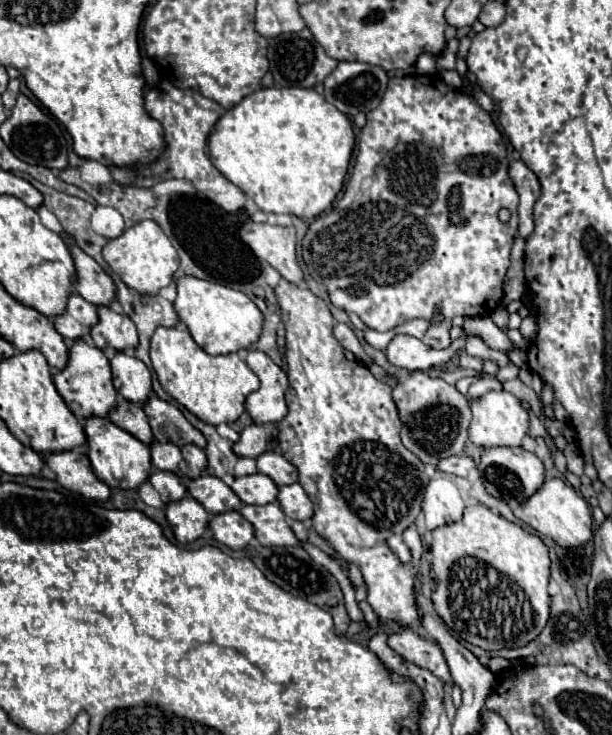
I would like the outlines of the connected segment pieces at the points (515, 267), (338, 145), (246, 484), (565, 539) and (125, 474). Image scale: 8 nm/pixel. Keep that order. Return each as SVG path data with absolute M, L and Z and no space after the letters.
M515 237L513 249L511 249L511 267L507 271L505 279L505 297L501 307L507 307L511 299L519 299L525 291L525 275L523 275L523 249L525 249L525 239Z
M269 87L257 89L239 105L229 109L213 127L209 137L209 153L215 167L235 183L245 195L253 197L257 207L275 215L297 215L301 219L315 219L331 207L349 169L355 147L355 133L347 115L327 103L323 95L303 87Z
M261 473L237 477L231 485L231 489L237 493L237 497L247 505L267 505L277 501L277 485Z
M561 477L545 481L537 493L533 493L515 509L515 515L535 531L553 537L553 541L557 541L561 547L585 545L593 537L593 517L589 503Z
M99 417L85 419L85 435L93 471L111 489L137 489L153 473L151 449L145 443L137 441L131 433L113 425L109 419L99 419Z

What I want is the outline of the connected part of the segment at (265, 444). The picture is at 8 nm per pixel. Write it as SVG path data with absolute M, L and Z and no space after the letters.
M249 425L243 429L241 439L233 445L233 453L239 457L259 457L261 453L269 451L273 445L273 431L269 425Z

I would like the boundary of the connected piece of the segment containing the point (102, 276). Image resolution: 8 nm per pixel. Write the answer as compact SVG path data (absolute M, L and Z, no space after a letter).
M69 243L69 249L75 261L75 269L77 269L75 291L95 307L99 305L109 307L117 297L113 279L99 267L99 263L93 257L89 257L87 253L81 253L77 245Z

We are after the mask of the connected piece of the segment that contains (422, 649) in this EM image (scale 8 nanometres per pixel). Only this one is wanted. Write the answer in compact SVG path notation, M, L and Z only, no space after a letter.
M403 629L403 631L393 633L389 637L389 647L395 649L409 663L415 663L417 667L429 669L443 683L449 683L451 681L451 673L449 673L447 661L443 657L437 641L425 639L425 637L421 637L413 629Z

